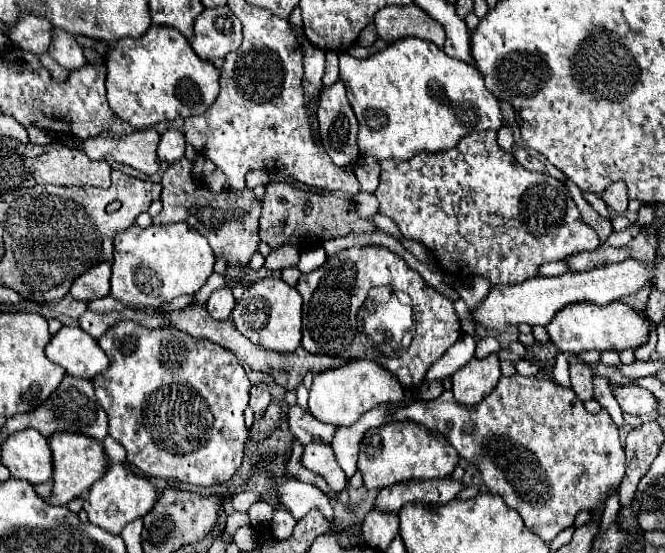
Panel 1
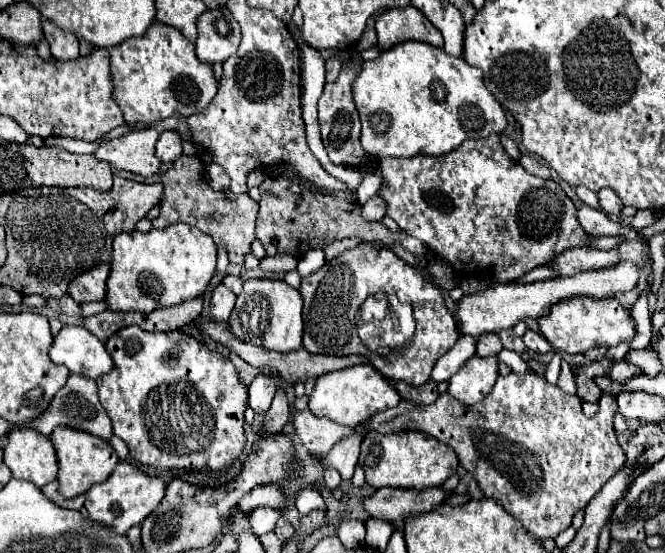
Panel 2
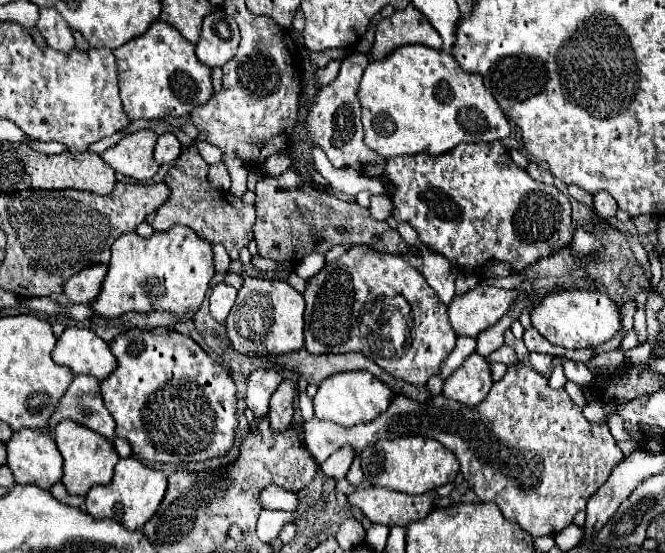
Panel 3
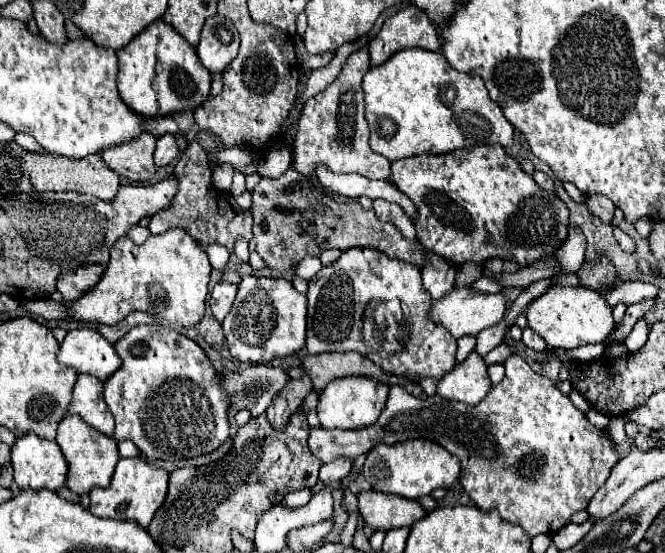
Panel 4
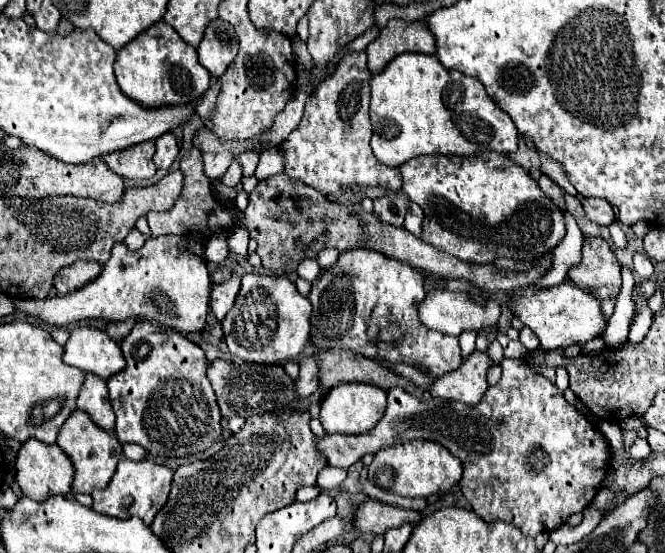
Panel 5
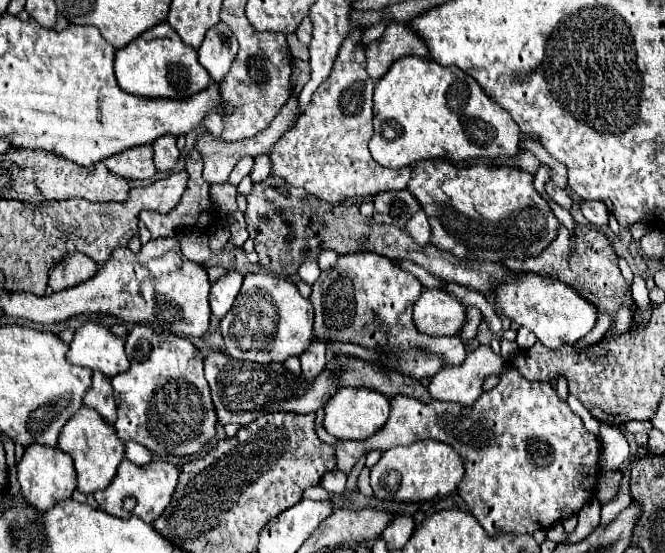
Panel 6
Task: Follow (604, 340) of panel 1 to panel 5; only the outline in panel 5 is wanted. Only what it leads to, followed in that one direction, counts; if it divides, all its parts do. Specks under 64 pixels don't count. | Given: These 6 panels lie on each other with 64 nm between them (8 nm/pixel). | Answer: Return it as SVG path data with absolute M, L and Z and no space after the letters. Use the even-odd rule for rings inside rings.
M562 282L546 290L534 290L532 286L526 286L514 292L514 298L510 298L510 306L514 316L518 316L524 322L524 326L528 326L538 336L542 348L546 350L584 344L588 340L602 336L606 330L606 322L602 322L604 312L602 312L600 300L594 294L580 290L572 282ZM580 316L582 316L582 330L580 330ZM584 316L586 316L586 324L584 324ZM588 320L594 324L588 324Z

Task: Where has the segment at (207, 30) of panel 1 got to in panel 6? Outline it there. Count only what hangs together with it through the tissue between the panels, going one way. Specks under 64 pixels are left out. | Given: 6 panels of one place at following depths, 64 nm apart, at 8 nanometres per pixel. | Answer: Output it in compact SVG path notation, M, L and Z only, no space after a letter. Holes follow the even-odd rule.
M220 22L206 32L206 38L198 48L198 60L208 70L212 80L220 82L230 70L236 52L238 52L238 40L234 32L224 22Z

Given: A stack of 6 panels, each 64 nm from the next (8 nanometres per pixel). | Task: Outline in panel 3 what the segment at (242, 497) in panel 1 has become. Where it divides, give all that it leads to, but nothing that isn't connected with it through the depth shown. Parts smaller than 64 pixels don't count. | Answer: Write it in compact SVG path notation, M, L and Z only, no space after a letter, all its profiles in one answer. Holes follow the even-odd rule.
M270 484L266 486L260 496L258 496L258 502L262 508L272 508L272 510L296 510L296 506L300 504L300 498L290 492L290 490L284 490L276 484Z

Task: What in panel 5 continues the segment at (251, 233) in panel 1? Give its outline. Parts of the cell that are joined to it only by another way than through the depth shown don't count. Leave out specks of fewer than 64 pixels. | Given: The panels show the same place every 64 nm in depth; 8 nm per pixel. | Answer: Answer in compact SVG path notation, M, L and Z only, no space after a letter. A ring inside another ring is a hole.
M192 146L182 158L180 158L180 170L184 174L184 188L182 194L178 196L176 204L168 212L150 212L148 226L152 236L164 236L164 234L188 234L188 232L200 232L200 234L216 234L218 230L230 230L234 226L246 226L244 212L236 210L234 206L224 206L218 202L214 190L212 190L212 180L204 174L202 170L202 152Z

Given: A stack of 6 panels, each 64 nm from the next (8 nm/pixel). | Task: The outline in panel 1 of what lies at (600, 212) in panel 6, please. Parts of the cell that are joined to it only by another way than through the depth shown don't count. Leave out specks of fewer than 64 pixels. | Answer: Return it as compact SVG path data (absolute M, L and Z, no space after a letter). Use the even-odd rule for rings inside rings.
M614 182L606 188L602 200L606 202L606 206L618 214L622 214L628 208L628 196L626 196L626 184L622 182Z

